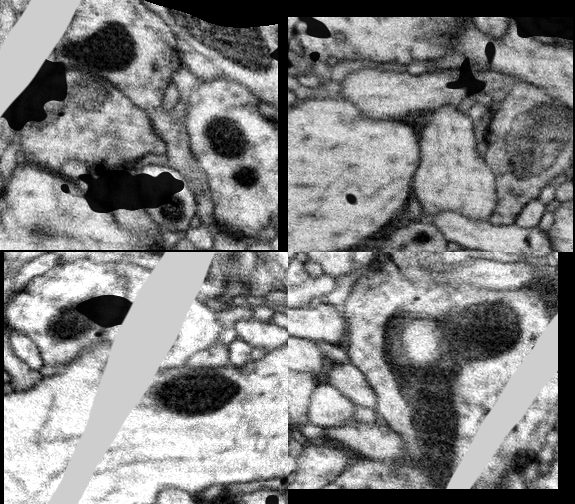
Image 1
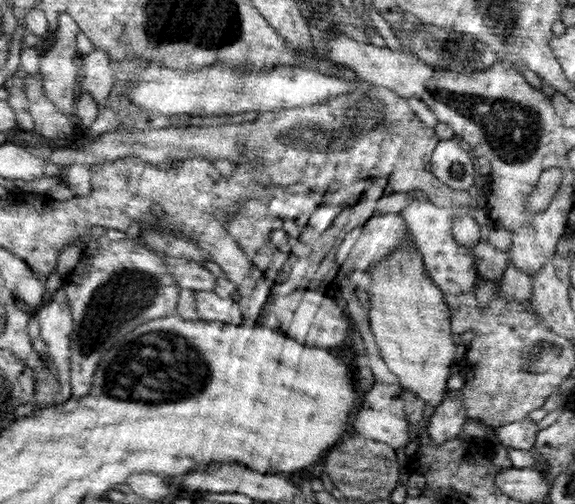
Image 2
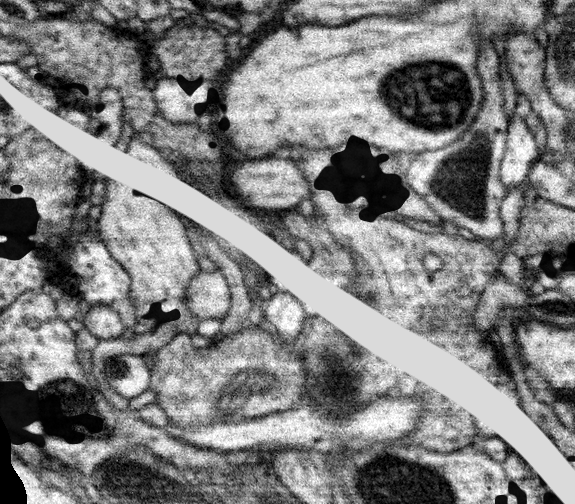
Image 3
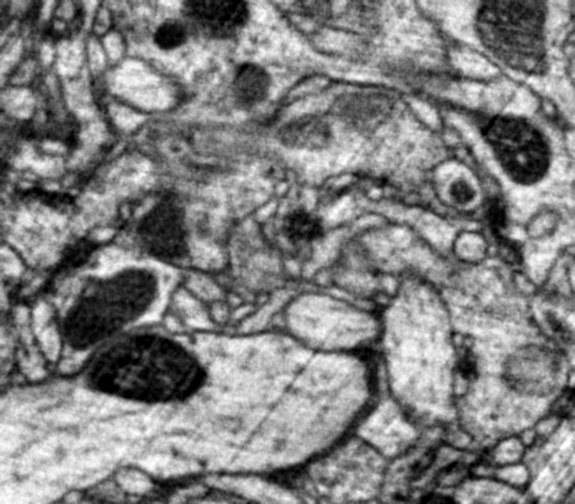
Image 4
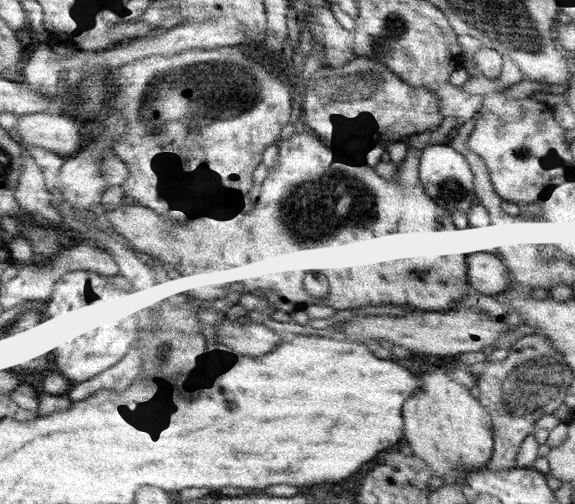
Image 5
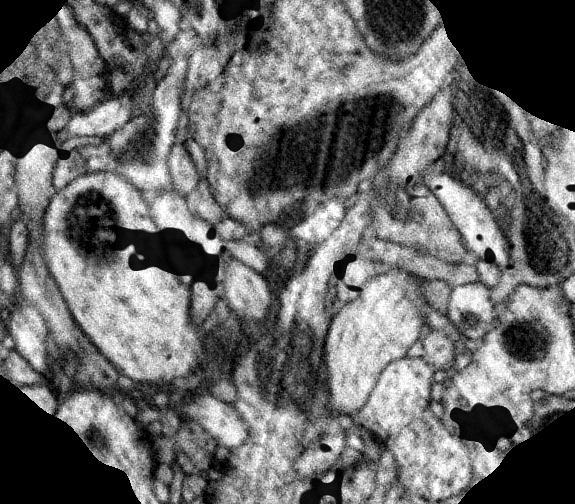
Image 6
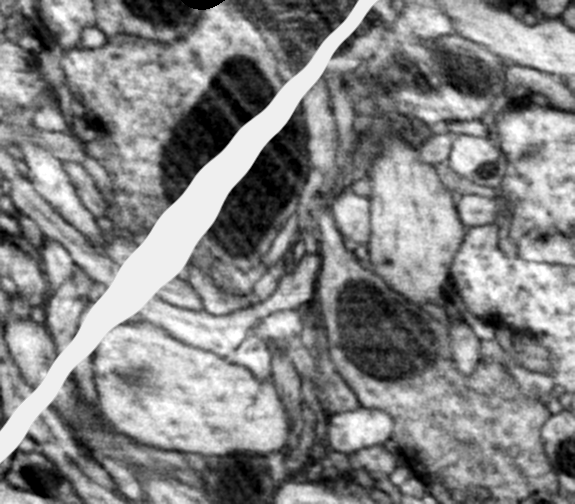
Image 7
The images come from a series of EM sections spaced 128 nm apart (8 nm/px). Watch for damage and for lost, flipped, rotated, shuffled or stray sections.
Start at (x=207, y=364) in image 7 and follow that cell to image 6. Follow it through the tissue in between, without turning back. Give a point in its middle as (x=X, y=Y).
(x=104, y=253)

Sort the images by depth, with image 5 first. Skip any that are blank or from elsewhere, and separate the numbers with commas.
5, 1, 4, 2, 3, 6, 7

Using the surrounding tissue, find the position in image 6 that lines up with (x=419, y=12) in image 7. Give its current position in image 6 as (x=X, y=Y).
(x=548, y=180)

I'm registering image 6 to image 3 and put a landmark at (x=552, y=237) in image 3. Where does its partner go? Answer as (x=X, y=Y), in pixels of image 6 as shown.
(x=130, y=48)

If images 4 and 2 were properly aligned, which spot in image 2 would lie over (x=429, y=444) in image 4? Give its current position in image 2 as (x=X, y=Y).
(x=436, y=439)

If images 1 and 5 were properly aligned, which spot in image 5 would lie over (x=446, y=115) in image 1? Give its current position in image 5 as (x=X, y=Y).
(x=435, y=356)

